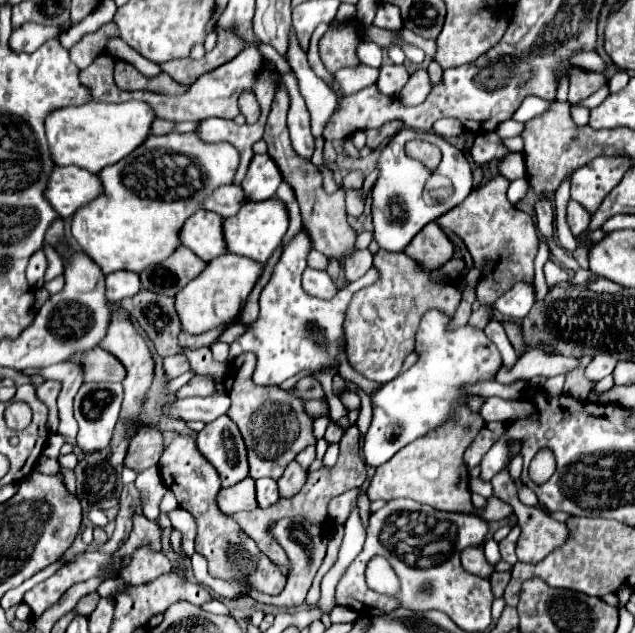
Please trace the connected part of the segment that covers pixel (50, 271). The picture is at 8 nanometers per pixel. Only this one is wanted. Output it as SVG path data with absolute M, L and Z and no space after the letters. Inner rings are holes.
M44 244L42 250L46 252L46 258L48 258L48 268L46 268L46 282L48 282L48 280L56 278L58 274L62 274L62 260L58 258L56 250L52 250L48 244Z

